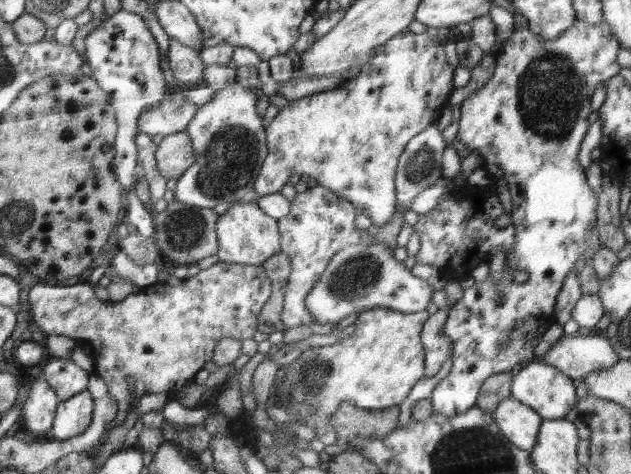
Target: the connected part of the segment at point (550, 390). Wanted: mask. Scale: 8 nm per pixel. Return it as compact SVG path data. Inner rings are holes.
M532 360L528 363L514 376L510 390L511 397L536 410L543 419L563 419L575 406L578 400L577 392L573 385L573 379L549 365L541 360Z

